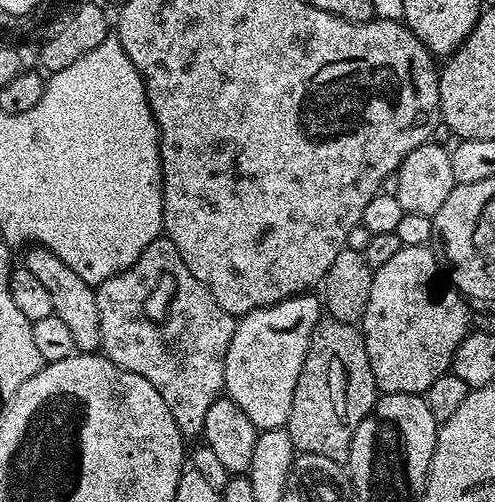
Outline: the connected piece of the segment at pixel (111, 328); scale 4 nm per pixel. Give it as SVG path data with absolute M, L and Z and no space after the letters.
M166 238L149 242L133 266L98 285L95 301L97 318L101 318L102 355L133 374L141 374L145 382L154 386L157 394L165 398L165 406L169 406L169 414L173 414L173 422L177 422L184 438L202 437L209 406L225 392L225 354L229 342L233 342L236 317L217 306L217 298L189 274L189 266L185 266L181 254L177 254L177 246Z

